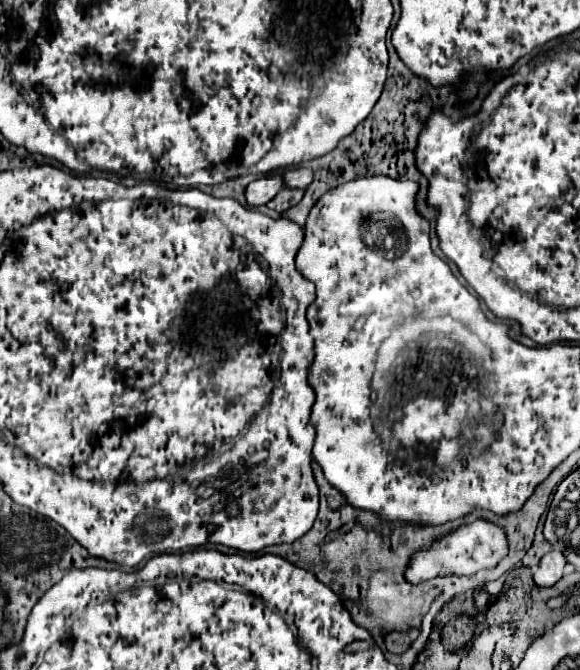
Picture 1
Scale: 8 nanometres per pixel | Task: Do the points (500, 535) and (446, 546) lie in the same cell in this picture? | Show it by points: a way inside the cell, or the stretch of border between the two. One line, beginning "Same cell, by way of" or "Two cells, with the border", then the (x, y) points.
Same cell, by way of (490, 542), (473, 529)

